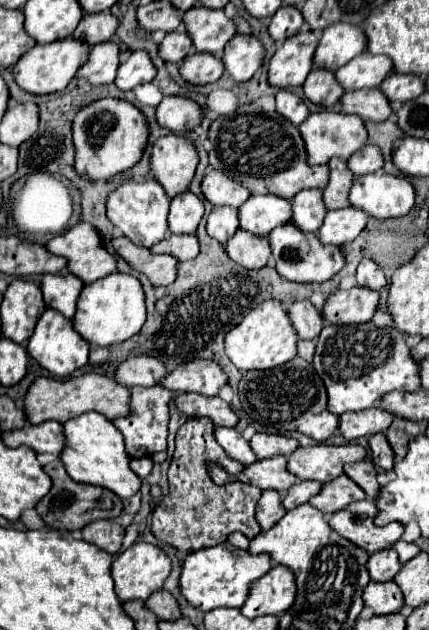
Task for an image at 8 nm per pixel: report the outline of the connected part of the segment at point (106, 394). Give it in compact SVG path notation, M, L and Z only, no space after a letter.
M82 374L76 378L56 380L56 378L36 378L30 386L26 400L24 400L24 412L30 424L40 424L46 420L56 420L60 424L68 422L74 416L80 416L84 412L100 412L108 420L128 416L130 412L130 390L122 384L116 384L114 376L108 374Z

